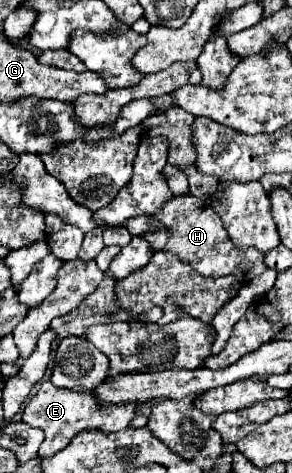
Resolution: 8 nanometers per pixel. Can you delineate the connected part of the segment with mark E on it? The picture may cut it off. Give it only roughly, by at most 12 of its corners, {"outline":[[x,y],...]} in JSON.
{"outline":[[44,383],[22,421],[44,431],[50,457],[86,427],[120,431],[140,403],[100,405],[94,393]]}

